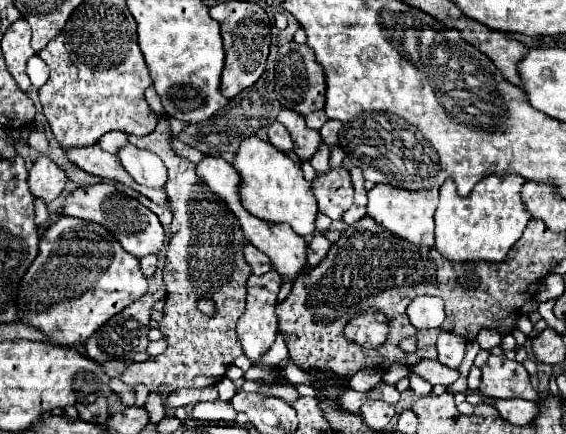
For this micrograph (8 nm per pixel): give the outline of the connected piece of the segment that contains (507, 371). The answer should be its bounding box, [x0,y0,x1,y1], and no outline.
[479,354,539,402]

